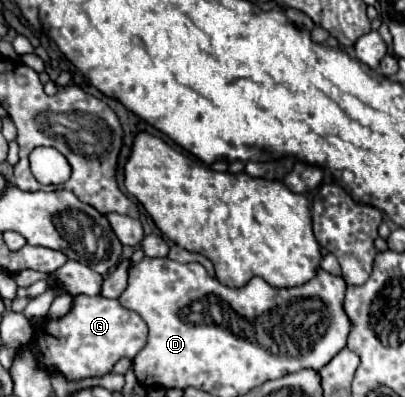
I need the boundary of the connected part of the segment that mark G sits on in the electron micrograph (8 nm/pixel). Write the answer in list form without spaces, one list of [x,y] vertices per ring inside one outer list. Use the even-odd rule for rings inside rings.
[[[85,294],[75,296],[69,314],[59,320],[45,320],[41,326],[37,326],[33,336],[39,366],[61,372],[69,380],[103,376],[119,358],[133,358],[145,346],[145,342],[147,324],[139,314],[123,308],[117,300]]]

